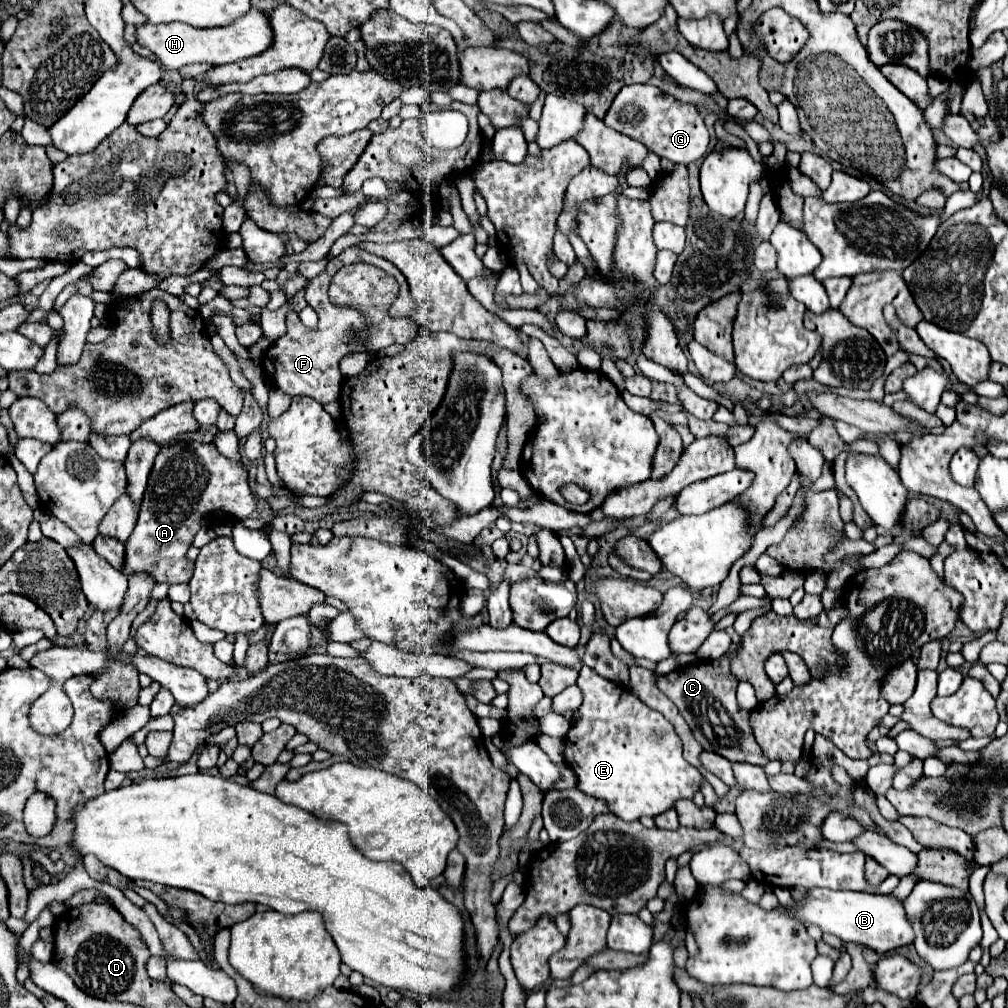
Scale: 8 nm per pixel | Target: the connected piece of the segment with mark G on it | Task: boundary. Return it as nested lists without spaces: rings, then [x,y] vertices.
[[[649,83],[645,85],[625,85],[611,109],[605,115],[605,125],[613,127],[615,131],[641,141],[645,147],[655,151],[659,157],[667,157],[673,163],[685,163],[697,161],[705,155],[709,145],[709,131],[697,111],[695,105],[681,103],[675,97],[663,93],[659,87],[653,87]]]

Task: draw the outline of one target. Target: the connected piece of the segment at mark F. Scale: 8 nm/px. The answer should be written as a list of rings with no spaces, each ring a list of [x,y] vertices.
[[[353,245],[349,249],[345,249],[339,257],[333,257],[327,265],[327,269],[317,275],[315,279],[311,279],[307,283],[307,293],[305,293],[305,299],[307,303],[317,311],[317,317],[319,317],[319,323],[317,323],[317,329],[307,329],[294,311],[288,312],[286,317],[287,332],[281,339],[277,339],[269,349],[267,349],[267,355],[263,359],[263,367],[267,365],[267,375],[269,379],[275,383],[275,387],[279,391],[283,391],[285,395],[289,397],[295,397],[295,395],[307,395],[307,397],[313,397],[315,401],[319,401],[321,405],[327,405],[331,401],[337,401],[339,397],[339,387],[341,387],[341,371],[339,371],[339,361],[345,353],[355,353],[355,351],[367,351],[365,345],[359,345],[359,331],[365,327],[365,319],[361,317],[359,311],[355,309],[349,309],[349,307],[335,307],[331,305],[329,301],[329,295],[327,295],[327,289],[329,289],[329,283],[333,279],[333,273],[337,269],[341,269],[343,265],[349,265],[349,263],[375,263],[375,267],[383,269],[386,273],[389,273],[391,277],[395,277],[399,289],[399,296],[395,302],[388,309],[388,313],[391,317],[405,317],[409,311],[411,311],[411,295],[409,295],[409,287],[407,287],[407,281],[403,277],[403,273],[393,265],[389,263],[387,259],[383,257],[377,257],[365,249],[361,249],[359,245]]]

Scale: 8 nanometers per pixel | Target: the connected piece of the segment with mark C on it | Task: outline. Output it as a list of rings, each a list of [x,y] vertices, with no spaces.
[[[731,643],[729,651],[719,659],[697,661],[677,667],[667,675],[657,677],[657,687],[677,705],[679,713],[683,715],[695,739],[705,751],[713,751],[731,761],[747,761],[765,767],[769,759],[763,755],[763,749],[753,737],[753,729],[749,725],[749,711],[739,707],[735,699],[737,679],[731,673],[731,657],[739,651],[739,647],[739,643]]]

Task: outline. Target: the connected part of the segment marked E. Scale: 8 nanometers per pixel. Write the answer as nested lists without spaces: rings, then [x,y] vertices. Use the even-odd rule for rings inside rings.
[[[583,665],[577,679],[579,689],[583,691],[583,703],[579,707],[579,717],[573,721],[565,737],[566,764],[577,775],[577,789],[589,797],[603,799],[609,807],[609,813],[617,815],[623,821],[637,821],[643,815],[655,817],[675,805],[679,799],[691,799],[701,787],[701,773],[689,765],[681,755],[681,741],[673,731],[673,725],[657,711],[649,709],[639,697],[635,697],[627,687],[621,687],[601,675],[591,667]]]

